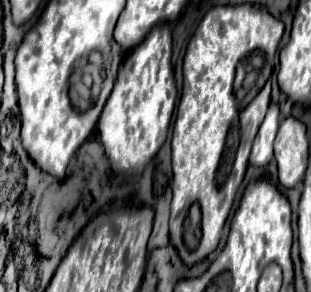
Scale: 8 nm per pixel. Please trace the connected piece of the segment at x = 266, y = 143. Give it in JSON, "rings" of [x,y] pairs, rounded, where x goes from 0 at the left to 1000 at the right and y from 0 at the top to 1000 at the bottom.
{"rings":[[[875,349],[855,384],[855,404],[836,425],[836,445],[823,459],[810,527],[804,527],[804,562],[855,568],[875,548],[875,486],[881,486],[894,425],[900,425],[900,377],[894,377],[894,356]]]}

